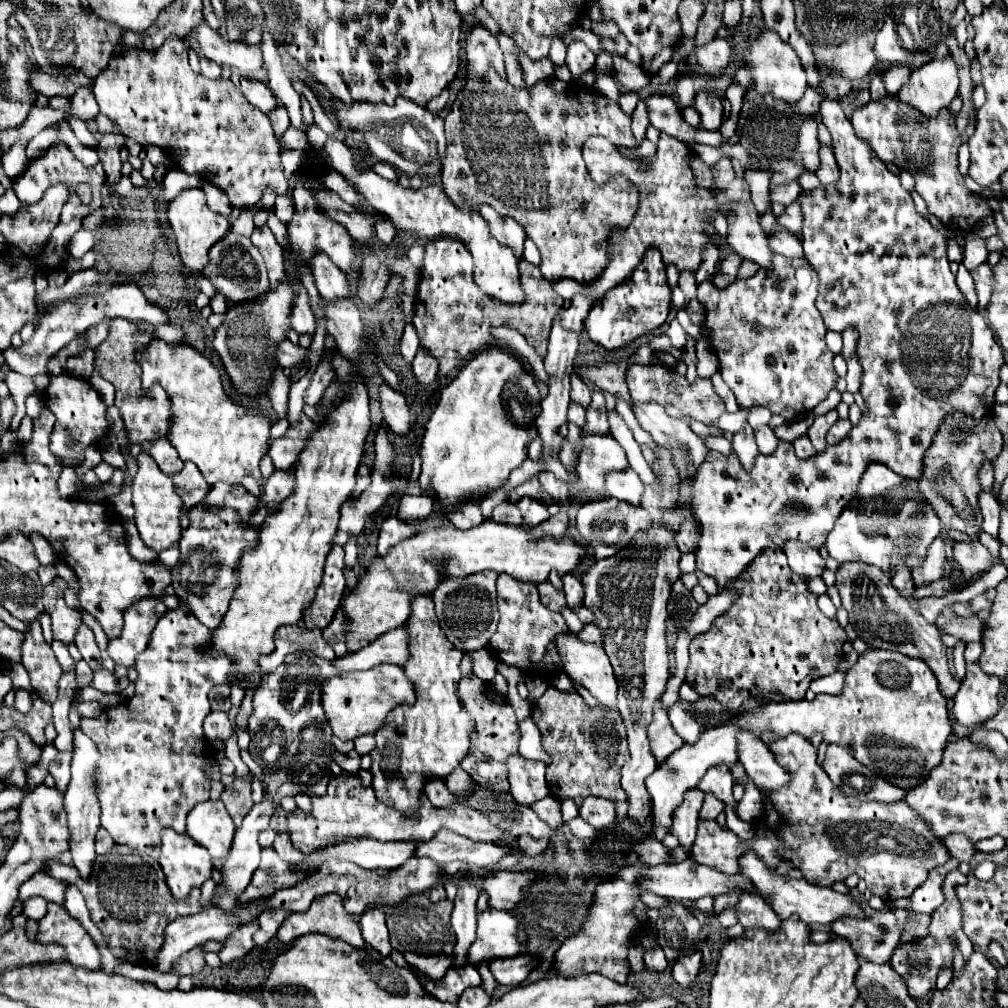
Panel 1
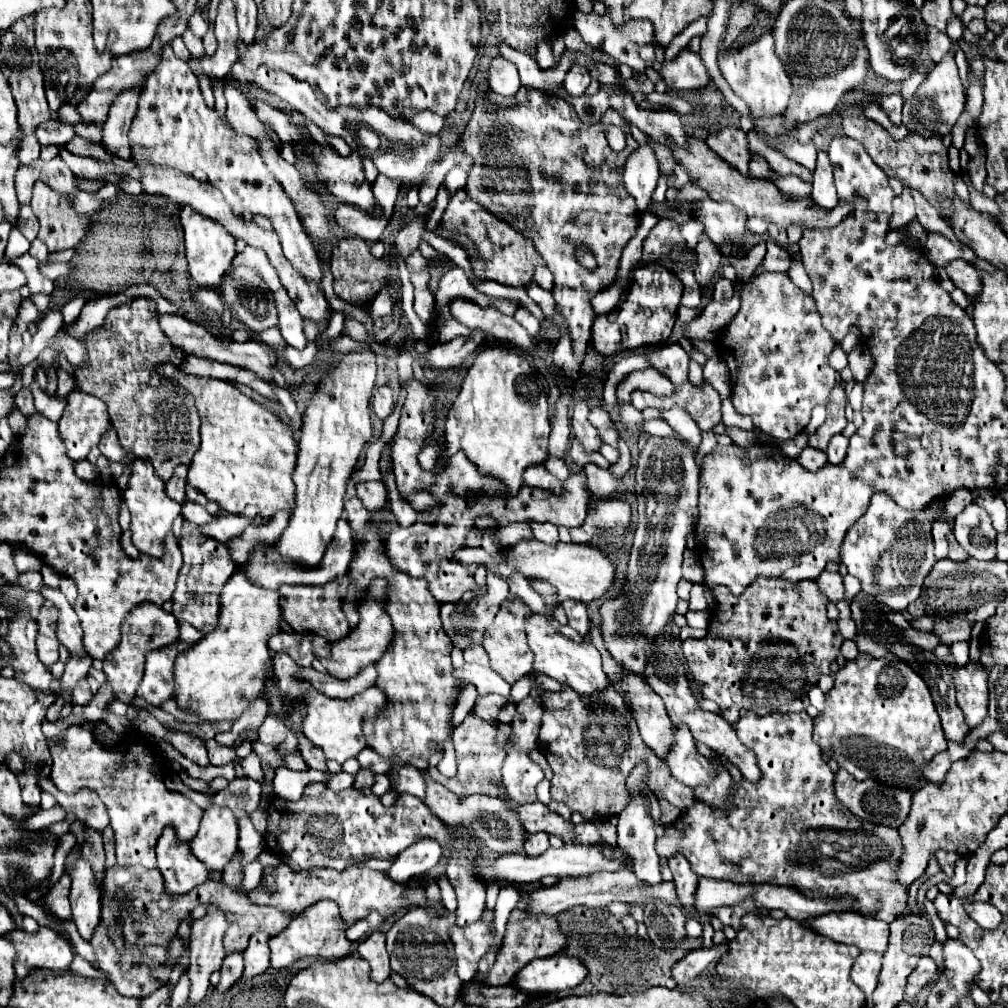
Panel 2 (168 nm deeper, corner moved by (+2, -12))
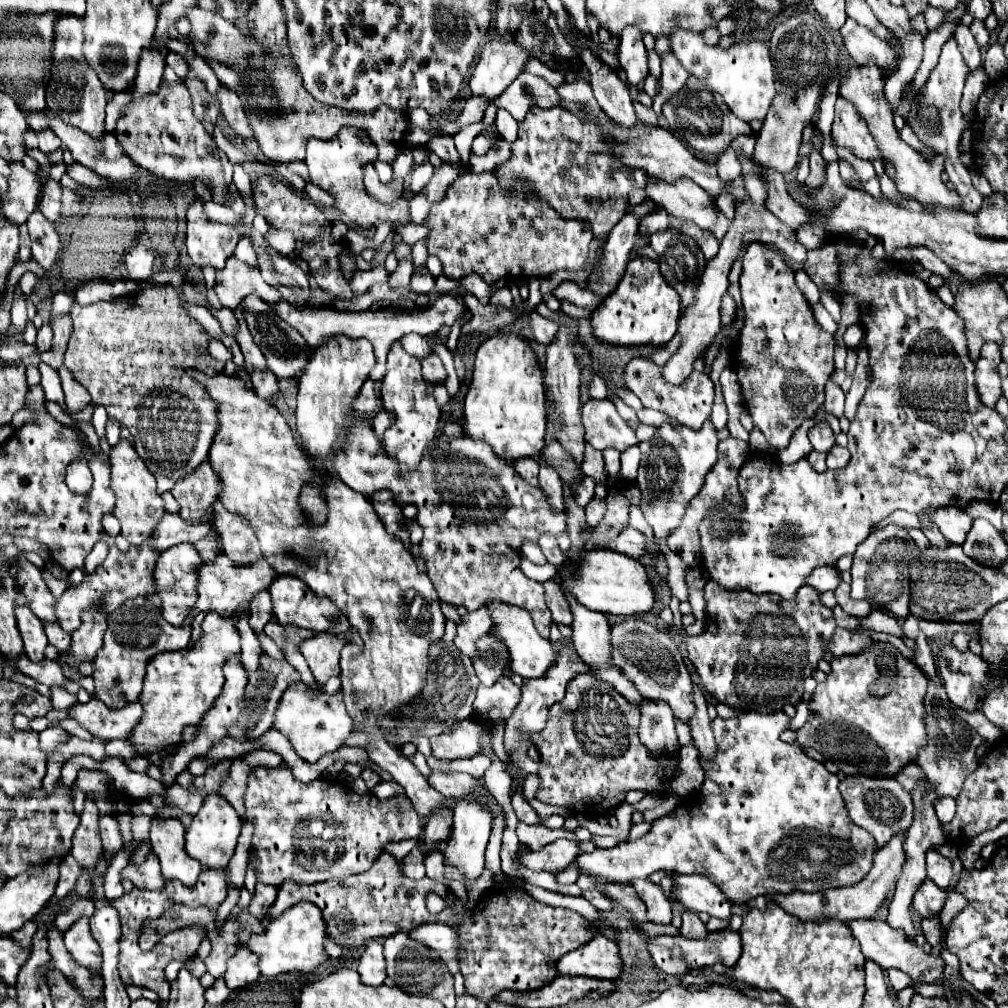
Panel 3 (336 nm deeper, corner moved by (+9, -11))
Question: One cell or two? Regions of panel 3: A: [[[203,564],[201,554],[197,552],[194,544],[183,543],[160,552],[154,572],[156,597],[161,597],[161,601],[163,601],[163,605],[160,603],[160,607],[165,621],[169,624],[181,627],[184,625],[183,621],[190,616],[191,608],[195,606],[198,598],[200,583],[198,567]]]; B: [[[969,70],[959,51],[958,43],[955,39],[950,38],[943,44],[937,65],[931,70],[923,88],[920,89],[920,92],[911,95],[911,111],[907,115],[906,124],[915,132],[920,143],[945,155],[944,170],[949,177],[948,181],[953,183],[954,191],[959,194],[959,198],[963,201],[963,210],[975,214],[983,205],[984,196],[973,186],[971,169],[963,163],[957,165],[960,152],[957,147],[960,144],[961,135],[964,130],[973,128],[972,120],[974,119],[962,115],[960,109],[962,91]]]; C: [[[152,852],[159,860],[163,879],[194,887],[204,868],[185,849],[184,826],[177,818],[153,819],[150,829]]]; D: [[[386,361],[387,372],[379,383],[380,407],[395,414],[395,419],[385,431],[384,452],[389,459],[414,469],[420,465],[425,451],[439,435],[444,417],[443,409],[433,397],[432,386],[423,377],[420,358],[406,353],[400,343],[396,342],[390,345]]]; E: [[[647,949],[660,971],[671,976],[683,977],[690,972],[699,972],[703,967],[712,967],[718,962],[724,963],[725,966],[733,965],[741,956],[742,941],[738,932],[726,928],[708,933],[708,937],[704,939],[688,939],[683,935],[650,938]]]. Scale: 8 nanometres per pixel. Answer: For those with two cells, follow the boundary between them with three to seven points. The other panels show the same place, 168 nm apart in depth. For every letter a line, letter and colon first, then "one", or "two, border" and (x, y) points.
A: one
B: one
C: one
D: one
E: one

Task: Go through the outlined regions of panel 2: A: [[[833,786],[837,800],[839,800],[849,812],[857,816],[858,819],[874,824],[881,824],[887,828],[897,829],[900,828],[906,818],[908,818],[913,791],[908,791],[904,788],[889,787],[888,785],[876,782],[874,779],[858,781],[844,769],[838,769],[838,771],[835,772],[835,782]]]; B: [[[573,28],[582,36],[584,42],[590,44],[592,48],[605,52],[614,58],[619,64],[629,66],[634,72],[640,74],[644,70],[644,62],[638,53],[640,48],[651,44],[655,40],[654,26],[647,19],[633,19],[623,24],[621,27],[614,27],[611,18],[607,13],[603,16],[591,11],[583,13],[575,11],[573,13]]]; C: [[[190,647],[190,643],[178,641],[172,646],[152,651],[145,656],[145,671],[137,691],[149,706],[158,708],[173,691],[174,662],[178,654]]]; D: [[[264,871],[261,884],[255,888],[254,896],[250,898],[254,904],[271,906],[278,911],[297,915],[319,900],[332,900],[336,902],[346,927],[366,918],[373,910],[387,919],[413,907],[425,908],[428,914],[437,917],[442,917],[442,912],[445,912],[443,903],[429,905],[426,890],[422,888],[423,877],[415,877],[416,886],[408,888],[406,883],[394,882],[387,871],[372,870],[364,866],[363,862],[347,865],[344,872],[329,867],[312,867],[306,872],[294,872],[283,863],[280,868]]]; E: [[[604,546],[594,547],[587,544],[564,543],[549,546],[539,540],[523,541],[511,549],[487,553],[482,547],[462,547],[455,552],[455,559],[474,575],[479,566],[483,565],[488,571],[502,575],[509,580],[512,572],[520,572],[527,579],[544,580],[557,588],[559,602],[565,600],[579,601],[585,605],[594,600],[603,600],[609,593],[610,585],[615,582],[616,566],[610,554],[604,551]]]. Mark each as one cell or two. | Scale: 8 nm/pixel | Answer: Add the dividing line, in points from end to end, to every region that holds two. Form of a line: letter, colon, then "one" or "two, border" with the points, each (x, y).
A: one
B: one
C: one
D: one
E: one

